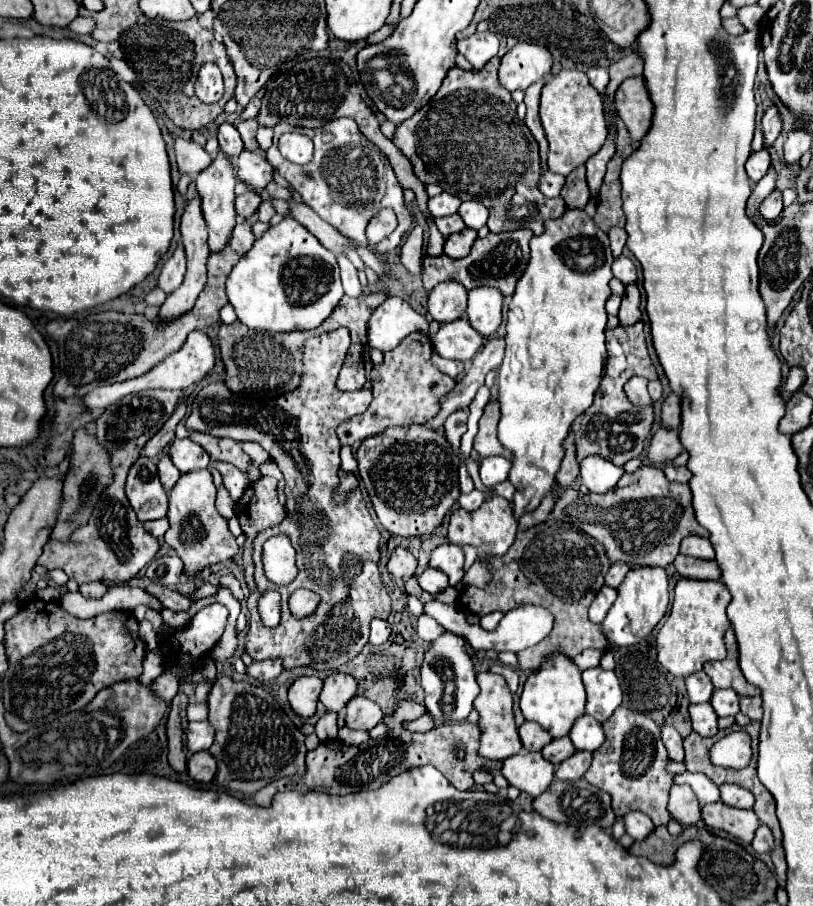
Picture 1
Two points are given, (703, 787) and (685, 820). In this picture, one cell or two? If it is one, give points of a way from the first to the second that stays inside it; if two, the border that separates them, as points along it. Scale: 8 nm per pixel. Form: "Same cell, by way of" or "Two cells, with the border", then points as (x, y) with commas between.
Two cells, with the border (675, 785), (690, 785), (701, 807)

